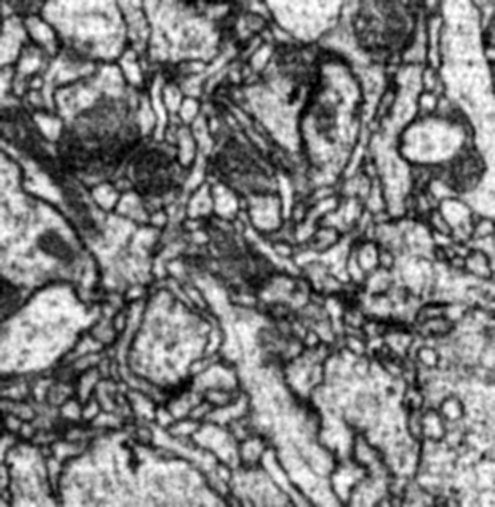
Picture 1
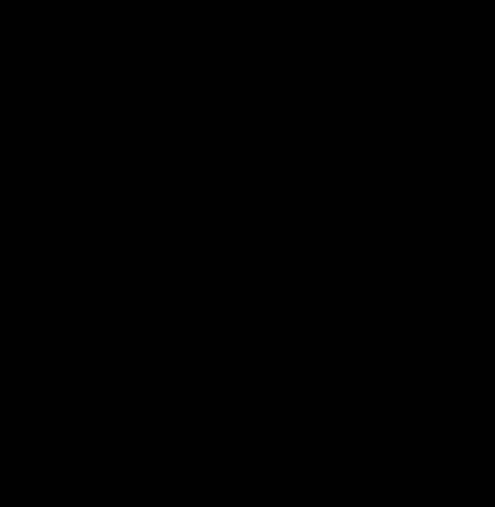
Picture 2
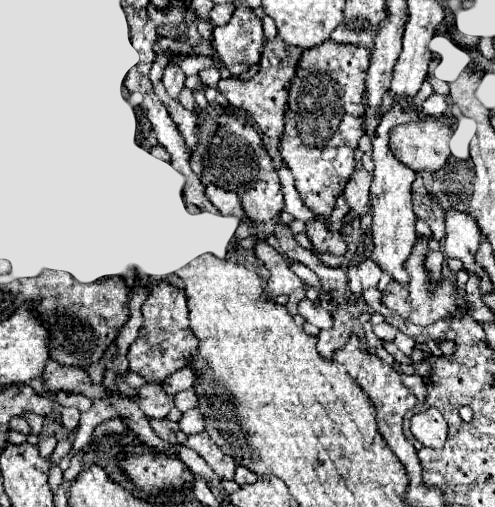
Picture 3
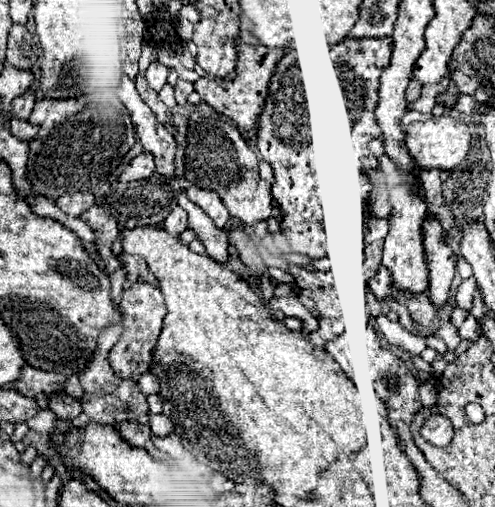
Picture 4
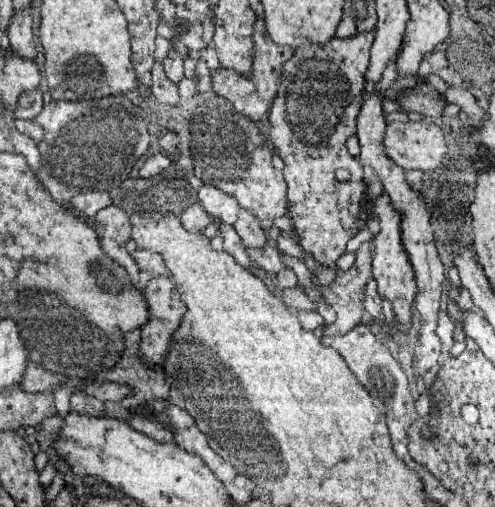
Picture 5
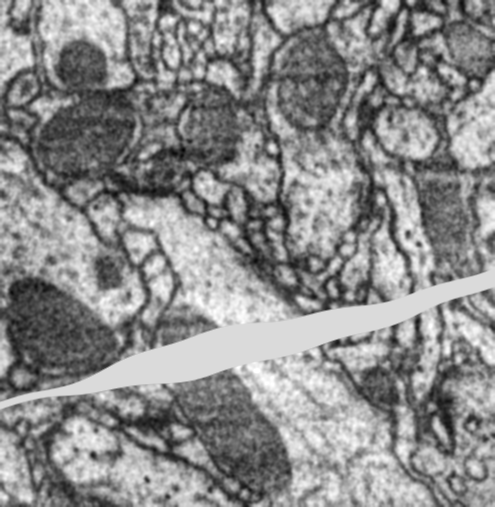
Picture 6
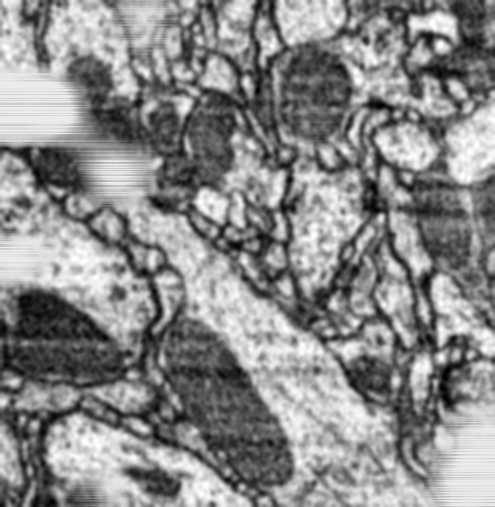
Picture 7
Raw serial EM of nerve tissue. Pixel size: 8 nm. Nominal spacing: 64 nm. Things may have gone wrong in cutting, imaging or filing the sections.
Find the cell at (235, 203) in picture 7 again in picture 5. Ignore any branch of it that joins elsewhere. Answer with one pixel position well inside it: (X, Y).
(249, 228)

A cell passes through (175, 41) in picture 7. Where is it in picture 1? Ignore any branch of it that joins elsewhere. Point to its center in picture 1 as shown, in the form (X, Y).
(172, 96)

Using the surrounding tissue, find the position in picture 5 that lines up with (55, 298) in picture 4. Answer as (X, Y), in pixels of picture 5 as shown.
(73, 296)

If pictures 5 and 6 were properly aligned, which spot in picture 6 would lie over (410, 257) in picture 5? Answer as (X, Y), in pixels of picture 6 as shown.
(407, 248)

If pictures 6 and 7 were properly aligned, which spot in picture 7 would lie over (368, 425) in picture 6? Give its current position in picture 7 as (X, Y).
(366, 420)

